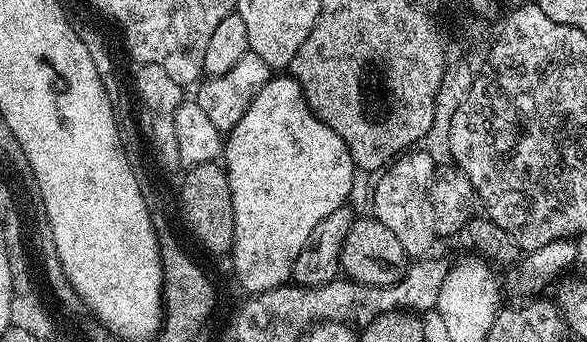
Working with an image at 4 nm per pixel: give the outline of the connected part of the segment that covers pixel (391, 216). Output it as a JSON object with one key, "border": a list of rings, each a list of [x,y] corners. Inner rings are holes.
{"border":[[[406,150],[394,159],[376,177],[377,185],[373,188],[373,212],[372,215],[403,246],[403,250],[411,258],[421,258],[433,248],[429,243],[429,216],[425,216],[425,180],[428,179],[428,169],[435,164],[434,157],[428,156],[421,150]]]}

